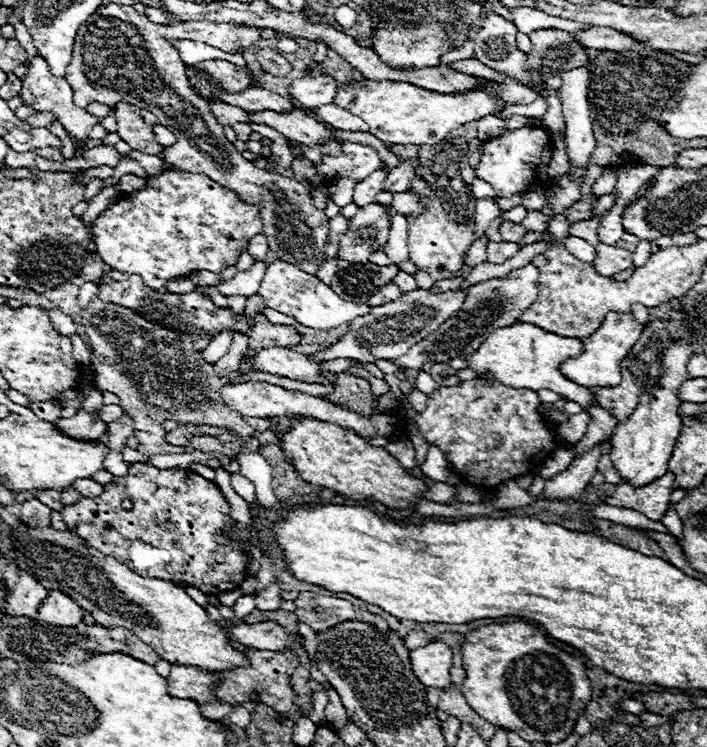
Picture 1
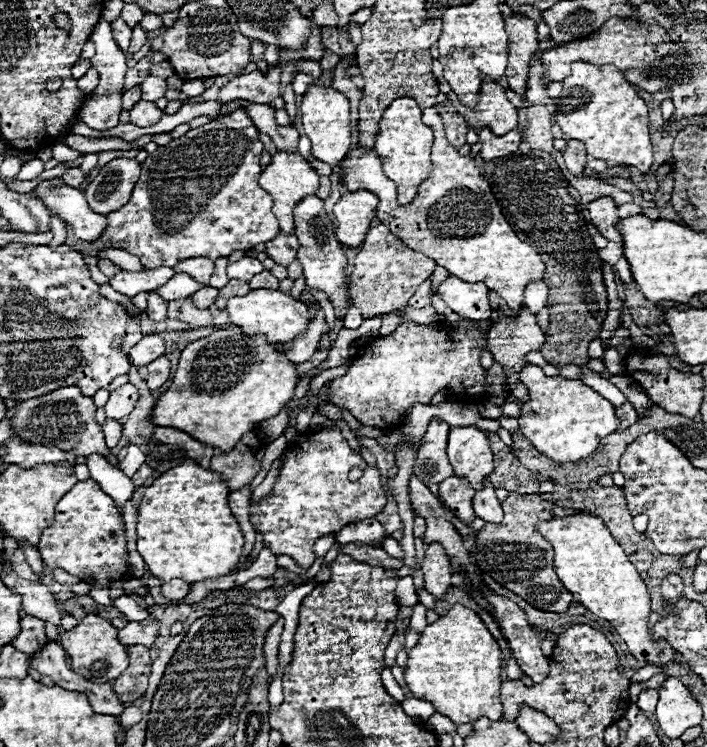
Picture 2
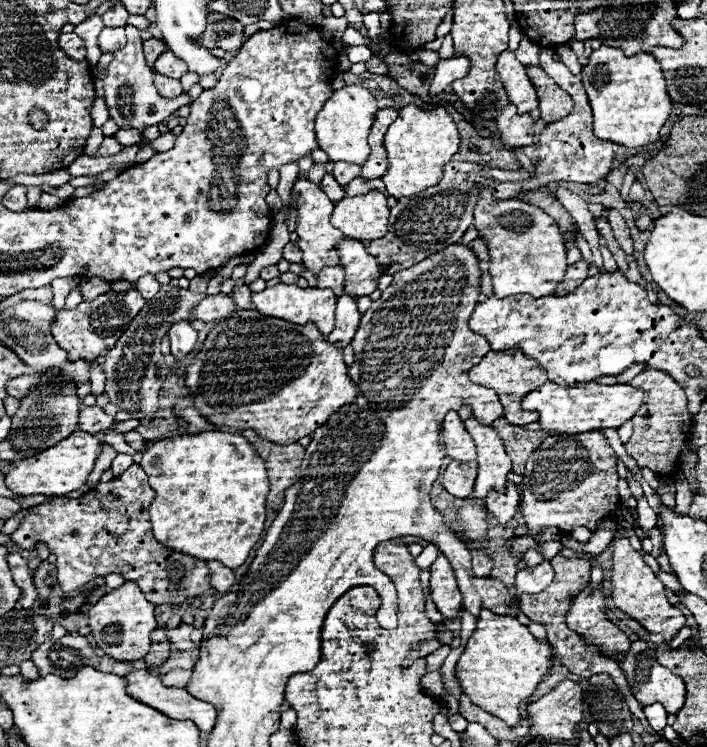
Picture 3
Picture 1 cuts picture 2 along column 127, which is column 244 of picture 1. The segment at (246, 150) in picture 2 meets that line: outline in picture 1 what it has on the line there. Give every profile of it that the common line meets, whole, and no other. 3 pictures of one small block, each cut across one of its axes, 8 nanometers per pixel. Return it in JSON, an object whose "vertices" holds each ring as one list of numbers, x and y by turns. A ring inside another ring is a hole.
{"vertices":[[164,170,160,176,148,180,144,190,124,194,92,222,96,254,102,262,124,274,138,274,142,282,154,290,162,288,168,280,188,276,194,270,220,274,224,268,236,264,240,252,248,248,250,238,260,232,262,220,256,206,240,202,230,190,204,174,190,174,182,170]]}

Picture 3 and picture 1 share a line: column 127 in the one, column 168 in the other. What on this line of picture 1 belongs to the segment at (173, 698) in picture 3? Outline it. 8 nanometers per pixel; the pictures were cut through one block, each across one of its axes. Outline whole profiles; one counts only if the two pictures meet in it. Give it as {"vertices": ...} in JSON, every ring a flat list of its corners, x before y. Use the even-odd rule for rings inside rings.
{"vertices":[[172,666,168,674,168,692,176,698,192,698,200,704,200,710,210,720,222,720,234,712,234,704,220,702,216,698,218,676,204,672,196,666]]}

